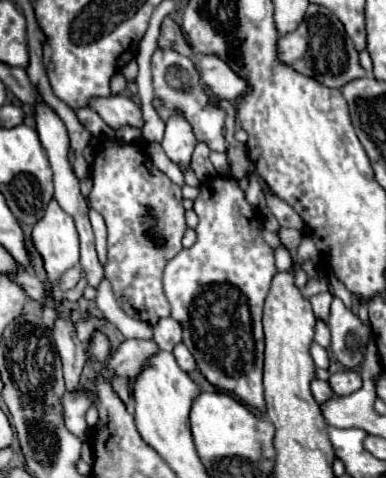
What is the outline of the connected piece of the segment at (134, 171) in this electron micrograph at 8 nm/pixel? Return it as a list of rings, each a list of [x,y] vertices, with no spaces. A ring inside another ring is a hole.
[[[120,139],[100,143],[92,163],[92,179],[94,187],[90,191],[90,207],[100,211],[108,227],[108,263],[104,267],[104,273],[112,283],[116,301],[130,317],[156,325],[158,319],[170,315],[170,303],[166,301],[162,289],[162,273],[166,263],[182,251],[180,241],[186,231],[182,191],[154,167],[140,143],[124,143]]]

